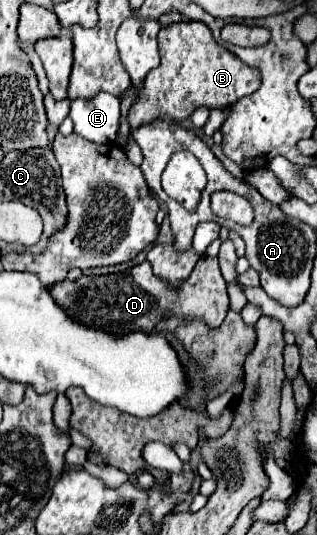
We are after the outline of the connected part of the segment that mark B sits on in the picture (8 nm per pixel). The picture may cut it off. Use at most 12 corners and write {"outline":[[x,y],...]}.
{"outline":[[203,22],[161,28],[131,128],[257,92],[259,70]]}

